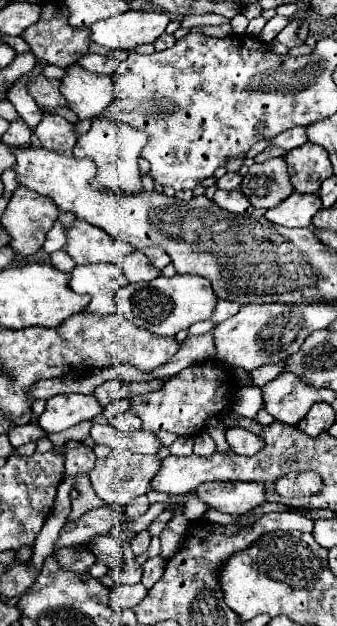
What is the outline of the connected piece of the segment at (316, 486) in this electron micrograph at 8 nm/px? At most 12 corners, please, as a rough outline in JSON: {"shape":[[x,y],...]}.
{"shape":[[293,472],[275,484],[277,494],[301,498],[321,492],[321,476]]}

